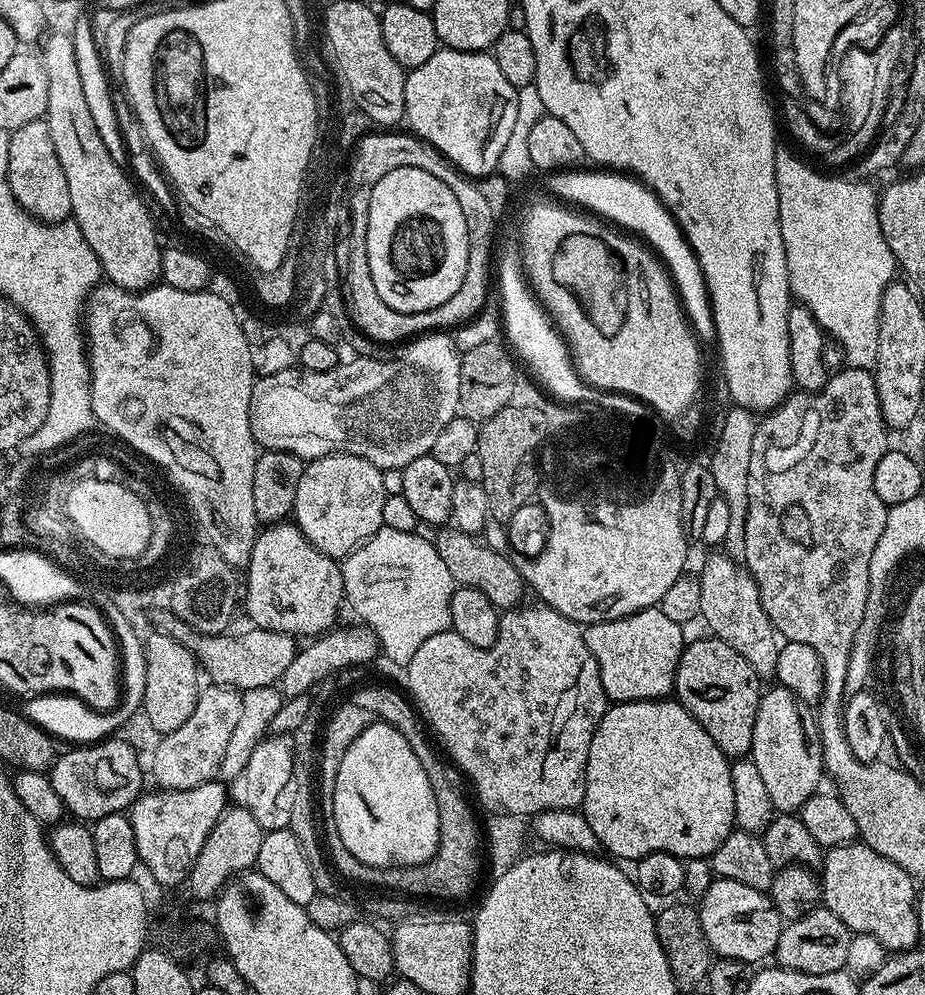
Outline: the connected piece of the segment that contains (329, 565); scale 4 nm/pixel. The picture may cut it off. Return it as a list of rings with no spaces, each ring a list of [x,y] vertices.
[[[292,522],[270,524],[257,531],[246,575],[248,581],[242,584],[243,611],[248,611],[255,627],[271,632],[315,638],[337,623],[340,604],[342,608],[346,600],[341,565],[318,551]]]

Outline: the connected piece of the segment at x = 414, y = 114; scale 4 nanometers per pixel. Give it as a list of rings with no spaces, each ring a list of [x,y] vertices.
[[[440,48],[428,62],[406,74],[405,119],[409,129],[437,148],[465,175],[490,175],[514,130],[517,92],[486,52]]]

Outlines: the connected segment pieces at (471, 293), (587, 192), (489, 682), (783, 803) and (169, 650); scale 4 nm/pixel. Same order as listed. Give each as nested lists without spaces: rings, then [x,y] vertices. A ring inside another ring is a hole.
[[[467,178],[459,188],[464,203],[462,214],[466,218],[466,230],[468,231],[466,274],[462,278],[462,286],[458,286],[458,290],[454,290],[454,295],[451,298],[446,298],[446,302],[442,302],[442,306],[434,306],[430,310],[422,310],[421,312],[403,312],[386,306],[386,302],[382,302],[382,298],[378,294],[378,289],[374,287],[373,276],[370,275],[370,262],[366,254],[366,238],[362,234],[356,234],[356,236],[349,238],[348,269],[345,272],[343,269],[342,272],[348,315],[357,331],[368,336],[369,339],[375,340],[379,345],[395,346],[394,344],[400,343],[403,345],[405,342],[415,340],[418,336],[456,330],[461,325],[475,319],[490,300],[488,287],[491,289],[494,284],[492,239],[496,236],[498,219],[491,214],[489,205],[479,192],[475,179]]]
[[[565,170],[549,175],[548,188],[552,192],[561,192],[564,196],[596,196],[594,207],[596,213],[602,214],[606,222],[628,224],[642,230],[660,250],[661,257],[674,268],[676,276],[680,276],[680,284],[684,288],[705,288],[704,276],[700,273],[700,263],[692,249],[688,247],[680,225],[673,220],[667,208],[656,199],[656,193],[649,190],[639,179],[629,178],[624,174],[613,174],[608,170],[592,170],[596,172],[580,172],[581,170]]]
[[[547,606],[524,607],[509,608],[501,615],[498,638],[494,642],[494,646],[489,648],[470,646],[470,642],[466,642],[466,638],[462,638],[457,632],[451,630],[434,634],[434,638],[426,638],[426,642],[422,642],[422,646],[418,646],[414,658],[410,658],[410,662],[406,665],[406,672],[408,672],[406,692],[434,736],[434,731],[436,731],[437,737],[435,736],[435,739],[439,741],[442,748],[442,743],[444,743],[445,749],[443,748],[443,751],[450,757],[451,763],[455,767],[457,764],[472,779],[481,806],[489,808],[487,811],[492,814],[520,815],[531,818],[537,812],[549,811],[551,808],[576,810],[583,805],[586,794],[586,762],[590,758],[590,742],[594,738],[594,730],[598,726],[598,722],[610,707],[610,701],[608,695],[602,690],[598,662],[594,662],[594,654],[590,654],[590,646],[586,646],[584,628],[570,618],[558,614],[558,610],[553,608]]]
[[[772,686],[772,689],[765,691],[760,697],[760,705],[758,706],[758,714],[756,715],[756,721],[754,722],[754,742],[752,743],[752,751],[750,753],[750,758],[754,762],[754,766],[758,766],[758,771],[762,774],[762,779],[766,785],[766,791],[770,794],[770,802],[774,802],[777,813],[780,814],[796,814],[799,813],[800,807],[804,805],[810,797],[816,795],[817,792],[821,791],[822,784],[820,784],[820,779],[823,781],[825,779],[826,773],[824,771],[824,749],[820,747],[819,743],[814,739],[813,733],[810,731],[808,733],[808,728],[804,725],[804,720],[811,721],[814,716],[813,709],[811,708],[809,701],[800,700],[798,694],[794,694],[790,690],[781,688],[779,686]]]
[[[150,634],[146,636],[143,645],[146,682],[142,710],[146,717],[150,718],[154,729],[165,734],[177,730],[178,726],[182,726],[186,718],[193,713],[202,689],[202,672],[196,663],[195,654],[174,637]]]

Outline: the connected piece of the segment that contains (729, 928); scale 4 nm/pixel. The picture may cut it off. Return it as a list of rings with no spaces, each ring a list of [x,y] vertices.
[[[719,878],[713,879],[713,881],[713,884],[705,890],[704,897],[701,898],[700,904],[698,903],[698,911],[700,913],[700,925],[702,926],[702,930],[706,934],[706,942],[708,943],[709,949],[711,949],[711,951],[715,953],[717,957],[726,960],[740,960],[742,963],[749,966],[759,965],[761,962],[764,962],[759,962],[759,960],[764,960],[767,958],[767,956],[769,959],[769,957],[771,957],[773,953],[775,953],[776,947],[778,946],[778,938],[780,937],[780,930],[782,927],[780,915],[778,914],[778,910],[772,904],[771,895],[769,895],[768,892],[759,892],[758,890],[754,890],[750,886],[742,886],[742,882],[730,882],[729,880],[722,880]]]

